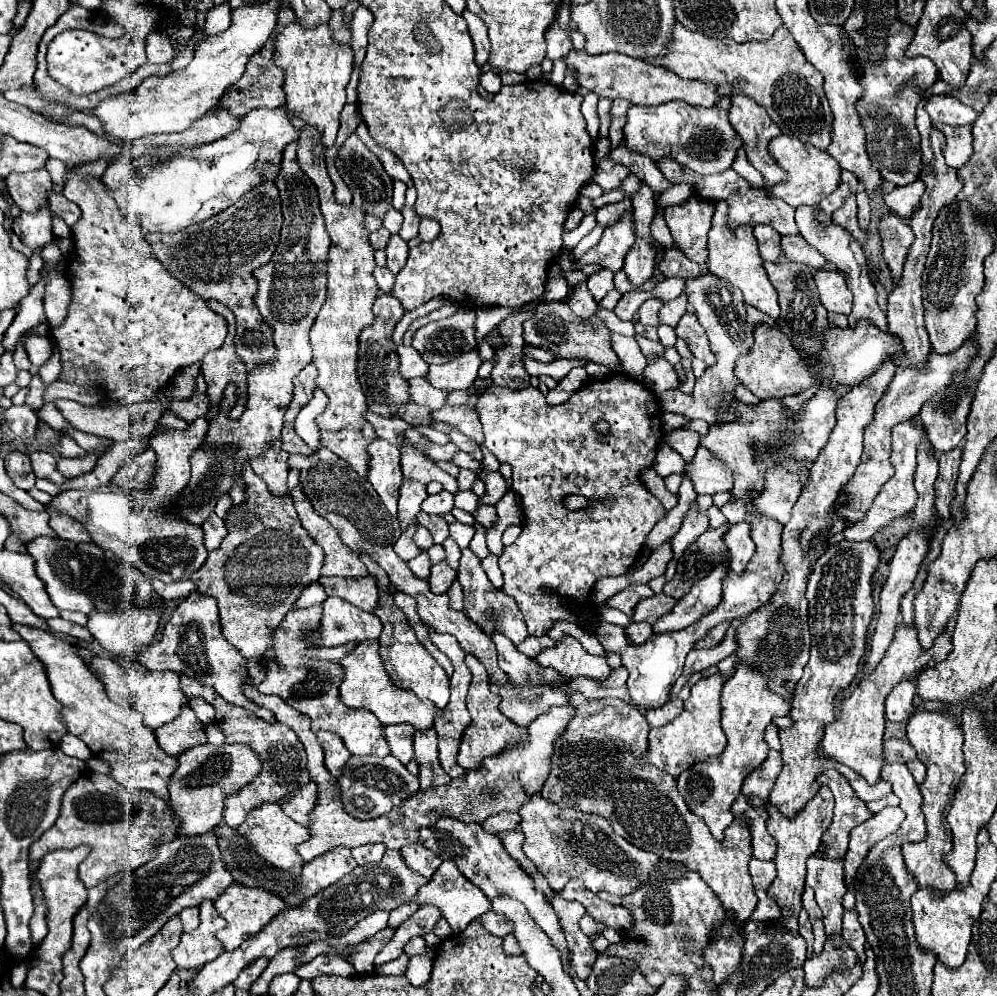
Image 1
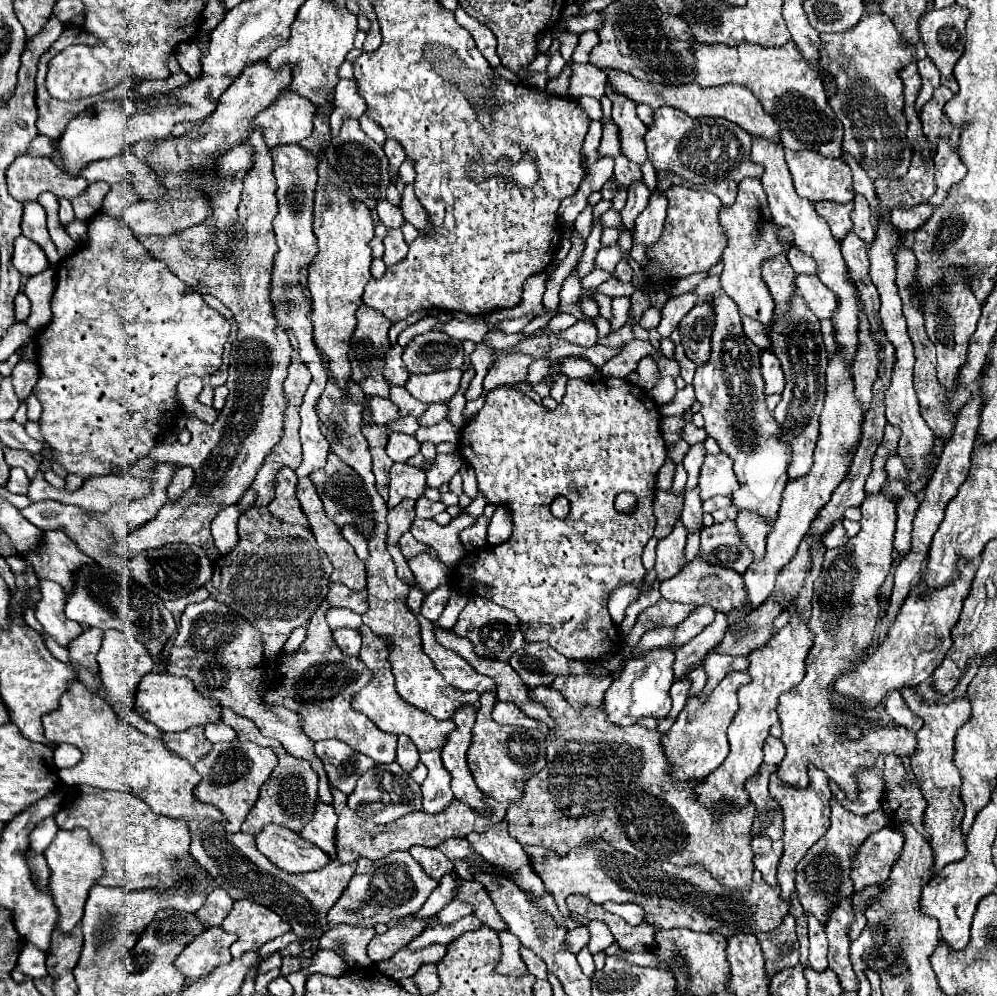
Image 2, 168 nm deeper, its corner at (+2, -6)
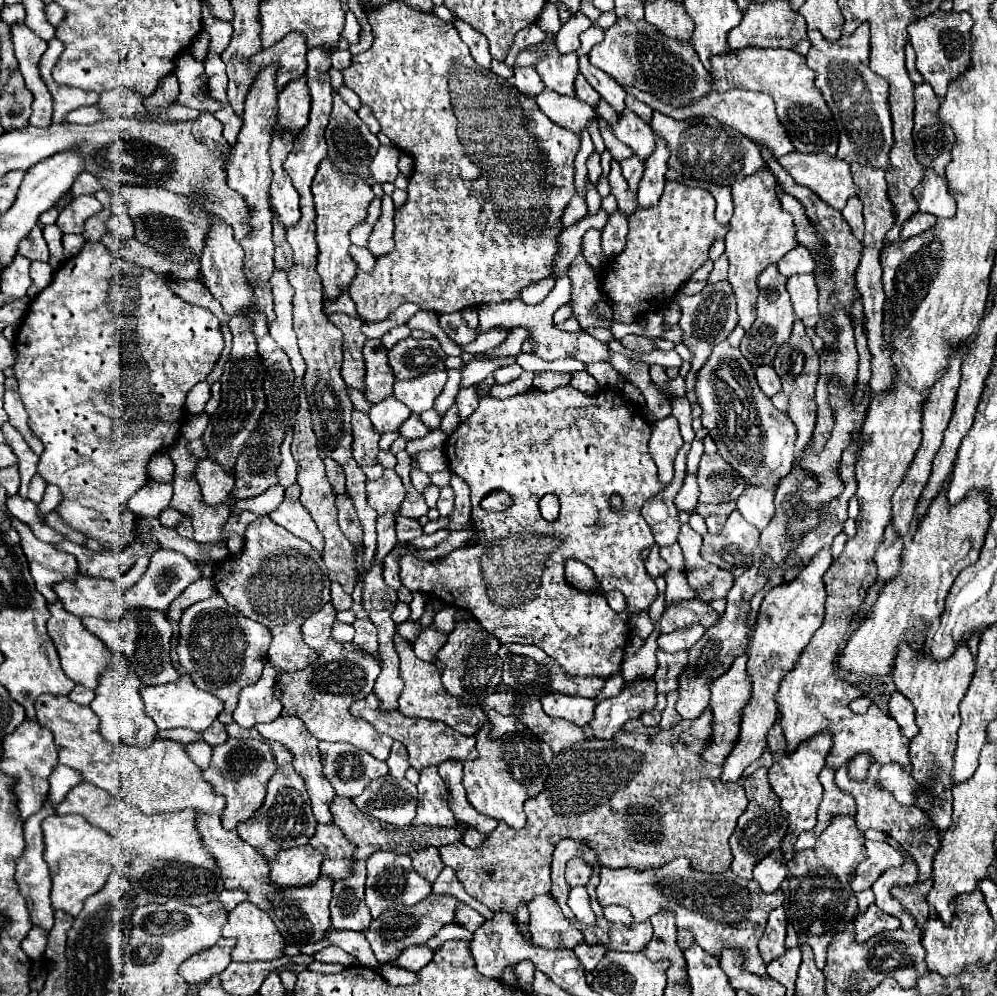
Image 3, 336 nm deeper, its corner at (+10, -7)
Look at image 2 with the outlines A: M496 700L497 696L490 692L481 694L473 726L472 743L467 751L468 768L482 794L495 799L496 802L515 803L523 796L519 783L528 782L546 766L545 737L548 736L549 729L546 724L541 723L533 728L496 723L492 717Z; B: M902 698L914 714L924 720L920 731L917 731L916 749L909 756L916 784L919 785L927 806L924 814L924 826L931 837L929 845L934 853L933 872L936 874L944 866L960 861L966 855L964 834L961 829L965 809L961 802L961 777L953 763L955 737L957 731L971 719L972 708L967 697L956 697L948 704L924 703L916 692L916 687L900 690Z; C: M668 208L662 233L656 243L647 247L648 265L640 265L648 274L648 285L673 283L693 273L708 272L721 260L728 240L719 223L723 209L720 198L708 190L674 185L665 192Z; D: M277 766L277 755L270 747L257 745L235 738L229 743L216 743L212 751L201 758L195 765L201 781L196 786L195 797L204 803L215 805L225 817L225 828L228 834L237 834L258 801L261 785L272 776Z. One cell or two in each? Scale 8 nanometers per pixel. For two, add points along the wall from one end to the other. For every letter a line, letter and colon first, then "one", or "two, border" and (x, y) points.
A: one
B: one
C: one
D: one

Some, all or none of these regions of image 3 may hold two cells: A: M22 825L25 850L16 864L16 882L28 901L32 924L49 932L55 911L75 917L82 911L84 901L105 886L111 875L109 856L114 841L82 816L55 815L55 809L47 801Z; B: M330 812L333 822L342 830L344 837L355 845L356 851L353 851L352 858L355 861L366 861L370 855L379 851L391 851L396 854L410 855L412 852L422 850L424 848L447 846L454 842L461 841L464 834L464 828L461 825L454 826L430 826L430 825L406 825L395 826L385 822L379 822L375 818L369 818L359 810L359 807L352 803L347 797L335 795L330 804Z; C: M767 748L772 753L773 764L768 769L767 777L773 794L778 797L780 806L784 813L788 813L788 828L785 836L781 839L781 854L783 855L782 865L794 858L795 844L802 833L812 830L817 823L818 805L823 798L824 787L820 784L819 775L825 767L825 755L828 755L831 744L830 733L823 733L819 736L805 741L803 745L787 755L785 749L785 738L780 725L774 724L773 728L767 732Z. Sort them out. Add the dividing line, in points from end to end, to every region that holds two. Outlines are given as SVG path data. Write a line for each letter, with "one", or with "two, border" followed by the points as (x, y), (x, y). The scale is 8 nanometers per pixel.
A: two, border (54, 815), (48, 815), (40, 827), (42, 859), (51, 881), (50, 904), (55, 910)
B: one
C: one

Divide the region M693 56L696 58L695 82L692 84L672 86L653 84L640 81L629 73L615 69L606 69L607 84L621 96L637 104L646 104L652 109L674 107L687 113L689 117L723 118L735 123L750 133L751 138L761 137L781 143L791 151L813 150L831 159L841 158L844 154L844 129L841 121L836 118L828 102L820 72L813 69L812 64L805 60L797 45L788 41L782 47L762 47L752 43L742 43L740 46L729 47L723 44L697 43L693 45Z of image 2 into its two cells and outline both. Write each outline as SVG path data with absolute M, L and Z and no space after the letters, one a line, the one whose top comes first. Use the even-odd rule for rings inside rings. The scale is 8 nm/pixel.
M788 41L782 47L762 47L752 43L729 47L723 44L693 45L696 58L695 83L701 87L742 84L759 97L766 113L778 122L781 144L791 151L813 150L831 159L844 154L844 129L828 102L820 72L805 60L797 45Z
M606 69L605 74L607 84L615 92L621 93L621 96L629 97L629 100L637 104L646 104L655 110L660 107L674 107L674 109L680 109L680 111L693 118L723 118L742 127L742 129L750 133L751 138L761 137L768 139L768 141L781 143L781 130L778 122L770 114L766 113L762 102L759 101L759 97L756 97L752 90L742 84L725 84L718 87L704 88L694 82L692 84L672 86L640 81L640 79L629 73L623 73L615 69Z

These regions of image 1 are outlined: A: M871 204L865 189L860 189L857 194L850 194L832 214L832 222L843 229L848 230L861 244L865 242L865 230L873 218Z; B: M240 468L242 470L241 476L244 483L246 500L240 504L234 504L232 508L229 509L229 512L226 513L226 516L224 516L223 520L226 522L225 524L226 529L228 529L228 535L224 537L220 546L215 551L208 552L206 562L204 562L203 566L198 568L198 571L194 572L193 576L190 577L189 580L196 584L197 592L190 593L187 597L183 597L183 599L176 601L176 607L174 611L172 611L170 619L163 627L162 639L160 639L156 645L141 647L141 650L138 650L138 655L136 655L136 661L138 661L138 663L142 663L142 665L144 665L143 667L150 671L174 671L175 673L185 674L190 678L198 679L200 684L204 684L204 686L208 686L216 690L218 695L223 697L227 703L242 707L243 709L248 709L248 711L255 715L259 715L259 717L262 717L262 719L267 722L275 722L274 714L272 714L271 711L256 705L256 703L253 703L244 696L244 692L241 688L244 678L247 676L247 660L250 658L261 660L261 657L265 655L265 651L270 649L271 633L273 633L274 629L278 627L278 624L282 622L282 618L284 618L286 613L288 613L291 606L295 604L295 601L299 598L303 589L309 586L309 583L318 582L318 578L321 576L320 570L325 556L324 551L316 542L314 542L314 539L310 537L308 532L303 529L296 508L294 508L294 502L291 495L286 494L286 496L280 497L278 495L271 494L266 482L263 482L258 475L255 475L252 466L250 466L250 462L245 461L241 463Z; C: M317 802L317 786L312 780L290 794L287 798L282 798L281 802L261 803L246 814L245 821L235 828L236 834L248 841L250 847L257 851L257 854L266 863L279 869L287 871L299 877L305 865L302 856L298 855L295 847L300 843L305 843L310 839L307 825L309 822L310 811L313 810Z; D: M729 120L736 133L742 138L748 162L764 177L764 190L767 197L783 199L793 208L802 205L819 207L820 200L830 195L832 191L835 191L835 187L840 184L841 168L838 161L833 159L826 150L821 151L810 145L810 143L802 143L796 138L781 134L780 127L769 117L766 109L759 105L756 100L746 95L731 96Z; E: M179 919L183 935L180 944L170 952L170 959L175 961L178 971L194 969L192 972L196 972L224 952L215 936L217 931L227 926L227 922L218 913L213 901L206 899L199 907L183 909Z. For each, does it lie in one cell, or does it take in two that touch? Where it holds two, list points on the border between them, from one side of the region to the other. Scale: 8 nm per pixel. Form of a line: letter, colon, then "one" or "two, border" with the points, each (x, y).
A: two, border (856, 194), (857, 224), (864, 230)
B: two, border (197, 591), (199, 594), (211, 596), (216, 602), (221, 634), (246, 660)
C: two, border (279, 802), (279, 806), (291, 818), (306, 826)
D: two, border (781, 134), (775, 136), (766, 148), (785, 172), (785, 178), (765, 188)
E: two, border (198, 907), (198, 924), (191, 930), (183, 932)

